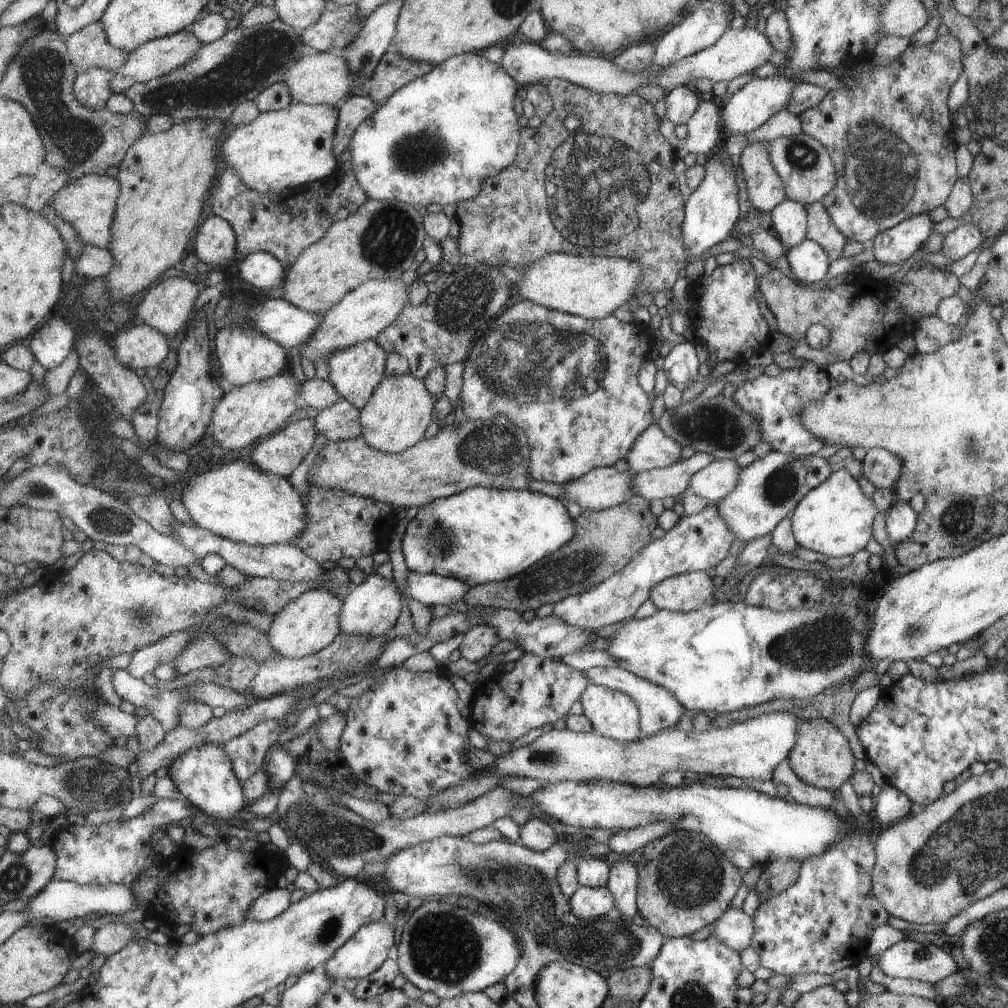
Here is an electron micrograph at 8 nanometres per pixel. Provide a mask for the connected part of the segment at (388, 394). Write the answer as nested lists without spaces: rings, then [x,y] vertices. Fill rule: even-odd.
[[[409,372],[401,375],[384,376],[380,384],[373,390],[372,396],[368,398],[367,404],[359,410],[360,426],[362,427],[360,436],[375,450],[385,453],[403,452],[422,439],[421,436],[423,436],[427,424],[431,422],[431,410],[433,410],[433,400],[431,400],[431,394],[427,398],[427,390],[425,390],[423,380],[417,380],[417,377]]]

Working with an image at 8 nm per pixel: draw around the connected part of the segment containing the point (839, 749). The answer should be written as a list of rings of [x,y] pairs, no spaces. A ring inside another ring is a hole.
[[[823,718],[800,721],[796,728],[796,741],[787,762],[799,780],[820,789],[837,792],[837,788],[851,776],[853,756],[851,756],[844,733]]]

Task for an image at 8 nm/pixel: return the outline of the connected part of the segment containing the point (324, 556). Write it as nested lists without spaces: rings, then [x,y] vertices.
[[[308,486],[307,494],[300,495],[308,511],[307,524],[299,536],[287,544],[297,546],[318,563],[327,560],[336,562],[339,558],[357,560],[387,549],[390,530],[398,519],[396,509],[391,504],[348,494],[339,488],[323,490],[321,486]]]

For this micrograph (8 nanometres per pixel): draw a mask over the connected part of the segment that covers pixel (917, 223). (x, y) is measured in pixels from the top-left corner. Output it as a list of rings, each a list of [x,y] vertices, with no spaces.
[[[927,213],[898,222],[891,229],[877,233],[871,239],[873,258],[879,264],[902,264],[913,253],[923,250],[927,236],[931,236],[931,217]]]

